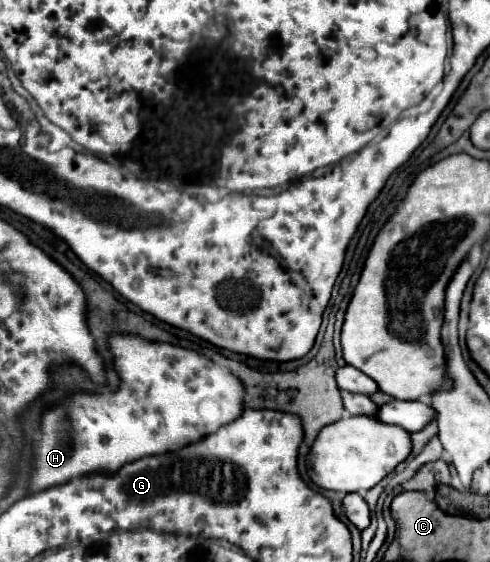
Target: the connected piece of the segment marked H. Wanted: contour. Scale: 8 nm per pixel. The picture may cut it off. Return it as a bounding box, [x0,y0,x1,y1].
[31,335,243,493]

